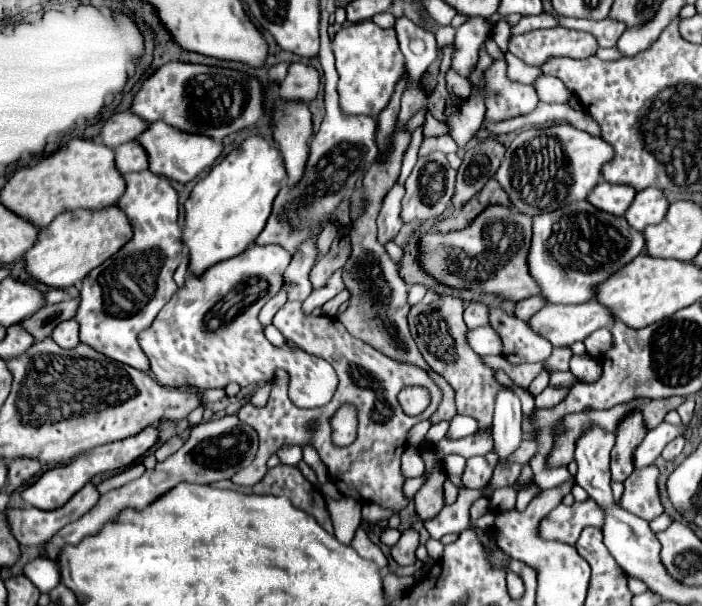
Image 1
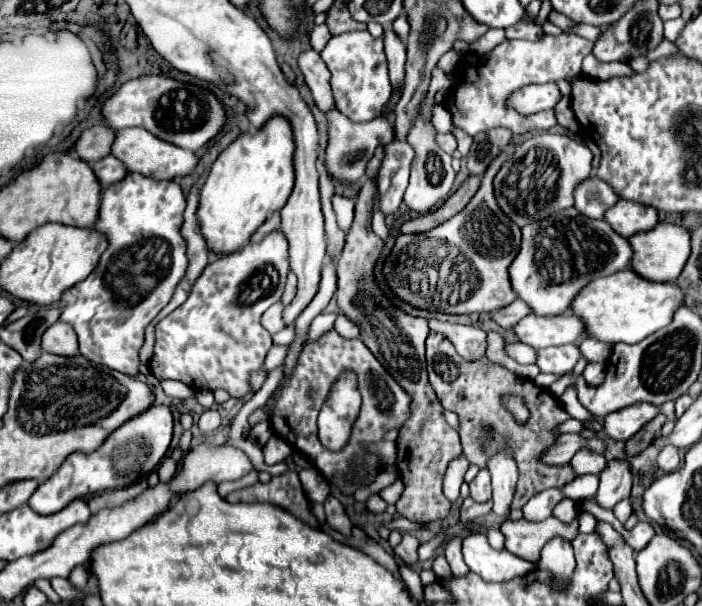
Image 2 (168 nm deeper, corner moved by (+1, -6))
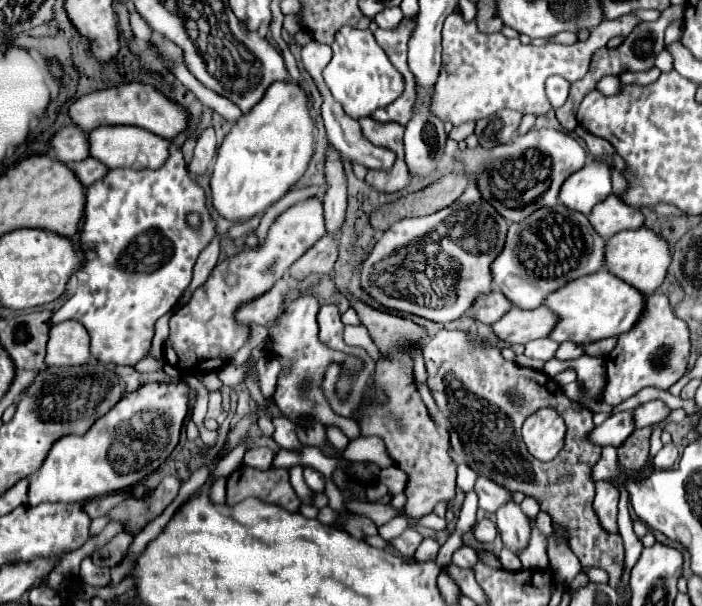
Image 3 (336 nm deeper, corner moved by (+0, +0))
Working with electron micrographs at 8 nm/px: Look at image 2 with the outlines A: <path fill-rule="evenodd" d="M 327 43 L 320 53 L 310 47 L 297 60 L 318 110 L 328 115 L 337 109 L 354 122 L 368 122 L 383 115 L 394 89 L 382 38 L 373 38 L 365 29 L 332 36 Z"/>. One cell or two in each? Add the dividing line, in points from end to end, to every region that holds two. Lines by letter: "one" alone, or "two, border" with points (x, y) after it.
A: two, border (319, 53), (330, 72), (329, 84), (336, 108)

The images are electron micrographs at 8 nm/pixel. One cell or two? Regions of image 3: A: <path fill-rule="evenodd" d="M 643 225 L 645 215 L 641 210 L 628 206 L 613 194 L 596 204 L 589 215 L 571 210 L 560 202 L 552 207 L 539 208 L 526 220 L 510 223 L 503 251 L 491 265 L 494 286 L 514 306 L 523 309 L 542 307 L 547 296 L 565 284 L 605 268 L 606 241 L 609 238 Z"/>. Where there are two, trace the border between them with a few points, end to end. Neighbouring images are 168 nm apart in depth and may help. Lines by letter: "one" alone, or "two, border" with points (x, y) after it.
A: two, border (588, 215), (587, 217), (592, 227), (606, 240)

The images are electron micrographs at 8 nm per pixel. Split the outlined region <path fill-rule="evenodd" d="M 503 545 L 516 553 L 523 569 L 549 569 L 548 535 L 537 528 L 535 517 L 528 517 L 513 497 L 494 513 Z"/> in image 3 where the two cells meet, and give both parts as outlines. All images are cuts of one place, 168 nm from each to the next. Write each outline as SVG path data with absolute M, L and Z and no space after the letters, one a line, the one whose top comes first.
M510 497L508 502L499 505L494 514L503 545L514 553L525 548L531 535L531 525L530 517L523 513L520 504Z
M530 517L531 535L527 546L516 553L523 569L545 570L549 569L547 554L548 535L545 536L535 522L535 517Z

